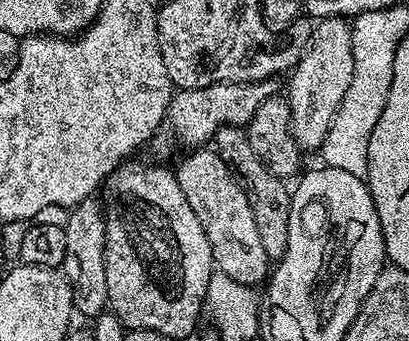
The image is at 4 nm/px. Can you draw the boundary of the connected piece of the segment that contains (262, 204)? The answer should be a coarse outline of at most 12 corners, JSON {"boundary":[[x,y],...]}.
{"boundary":[[245,128],[215,150],[247,194],[270,261],[287,250],[291,192],[263,166]]}

